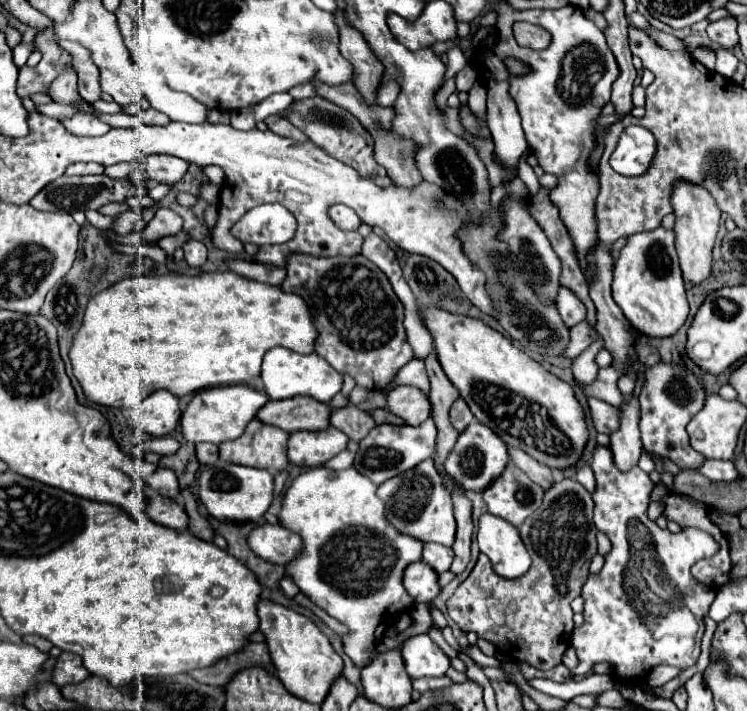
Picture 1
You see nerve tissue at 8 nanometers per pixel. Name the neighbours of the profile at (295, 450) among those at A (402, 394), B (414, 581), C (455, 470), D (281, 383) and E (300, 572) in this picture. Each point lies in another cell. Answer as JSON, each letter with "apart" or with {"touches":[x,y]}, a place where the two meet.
{"A":"apart","B":"apart","C":"apart","D":"apart","E":{"touches":[313,467]}}

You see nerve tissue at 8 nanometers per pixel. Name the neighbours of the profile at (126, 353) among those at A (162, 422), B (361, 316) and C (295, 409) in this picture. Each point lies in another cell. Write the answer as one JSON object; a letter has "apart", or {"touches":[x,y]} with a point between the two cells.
{"A":{"touches":[165,390]},"B":{"touches":[308,309]},"C":"apart"}

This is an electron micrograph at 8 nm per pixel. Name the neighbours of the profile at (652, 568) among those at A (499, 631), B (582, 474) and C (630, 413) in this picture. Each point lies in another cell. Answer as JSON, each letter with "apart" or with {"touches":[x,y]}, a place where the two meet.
{"A":{"touches":[592,513]},"B":{"touches":[594,478]},"C":{"touches":[615,463]}}

